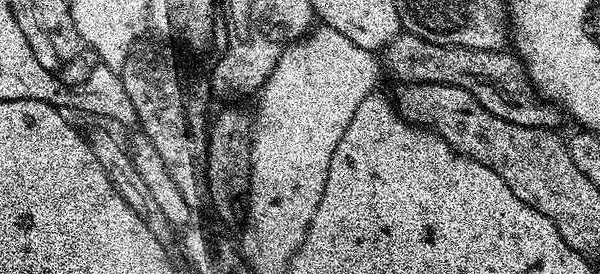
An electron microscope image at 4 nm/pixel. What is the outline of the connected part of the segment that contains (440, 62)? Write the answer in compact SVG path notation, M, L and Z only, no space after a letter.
M404 31L383 50L382 61L387 72L389 69L397 77L397 82L406 85L442 83L450 87L462 87L470 91L470 95L474 95L474 99L478 99L478 103L482 103L490 115L498 115L498 119L518 123L522 127L559 130L560 124L566 121L559 105L537 93L523 61L508 51L430 43Z

